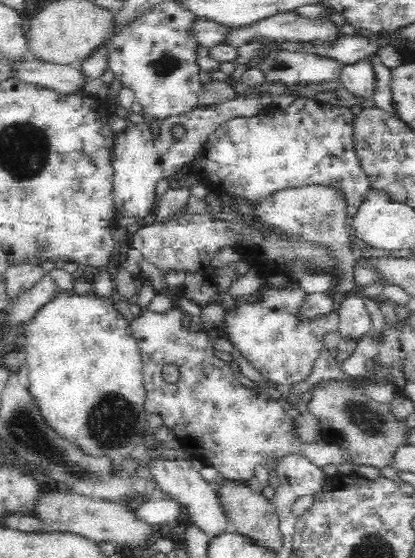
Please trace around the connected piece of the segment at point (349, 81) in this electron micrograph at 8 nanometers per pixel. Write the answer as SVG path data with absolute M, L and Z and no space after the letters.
M371 57L362 59L352 64L347 64L340 70L343 86L352 94L363 99L371 98L376 86L376 62Z

